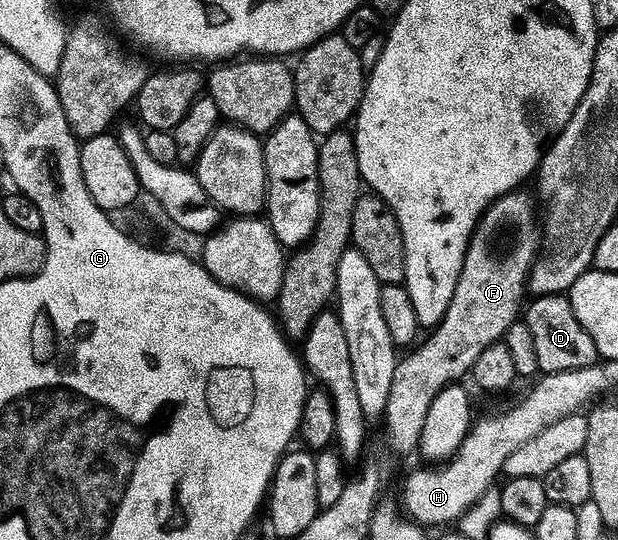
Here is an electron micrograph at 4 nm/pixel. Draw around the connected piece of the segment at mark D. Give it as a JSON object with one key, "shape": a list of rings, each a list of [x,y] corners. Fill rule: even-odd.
{"shape":[[[548,294],[535,296],[530,305],[524,309],[526,326],[532,330],[536,342],[536,356],[540,359],[539,374],[580,371],[582,368],[592,368],[599,364],[598,348],[592,343],[592,335],[584,331],[584,323],[576,319],[576,311],[572,311],[569,296],[563,294]]]}

